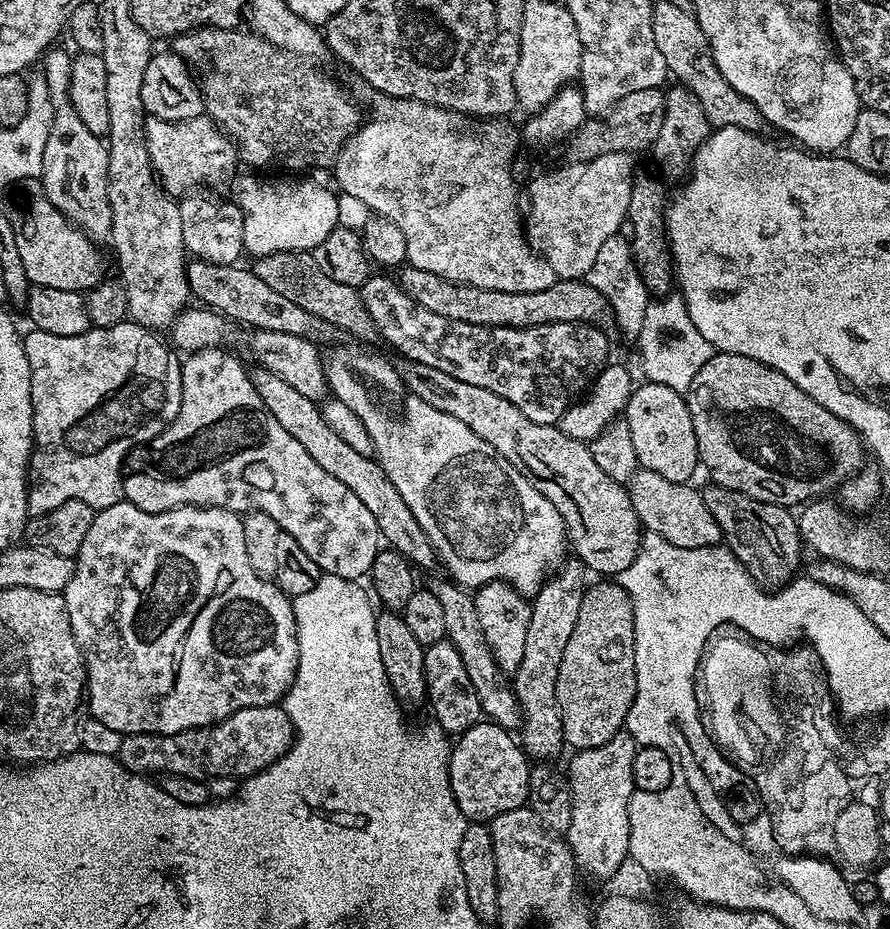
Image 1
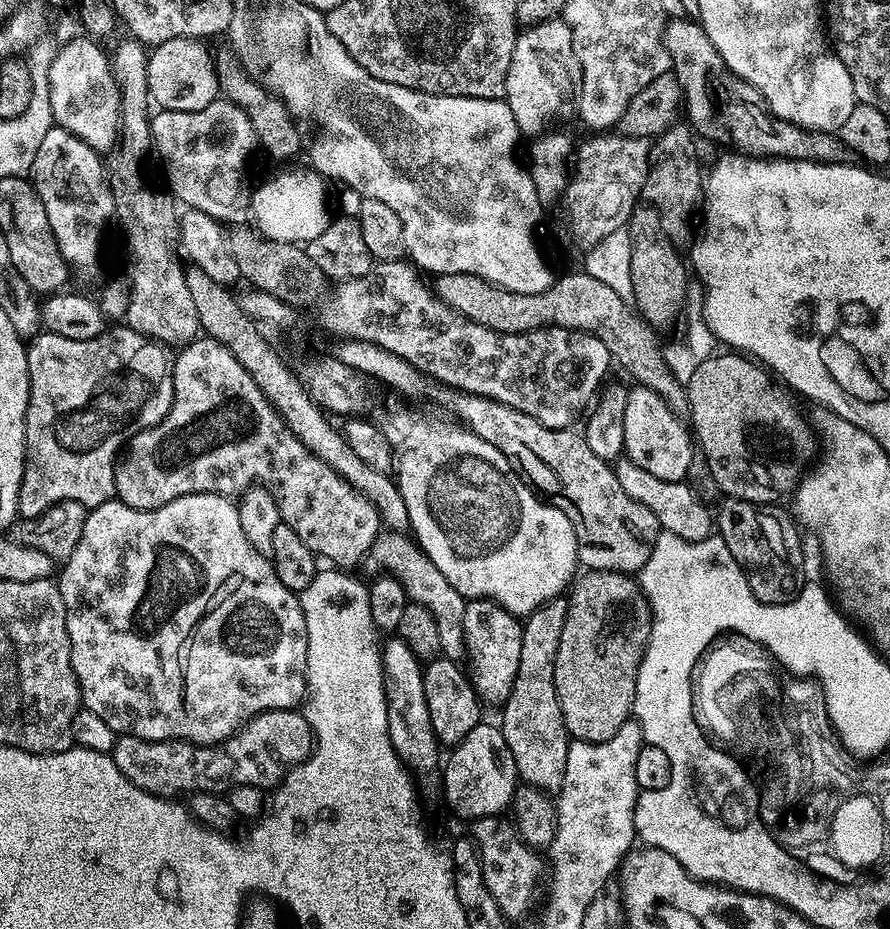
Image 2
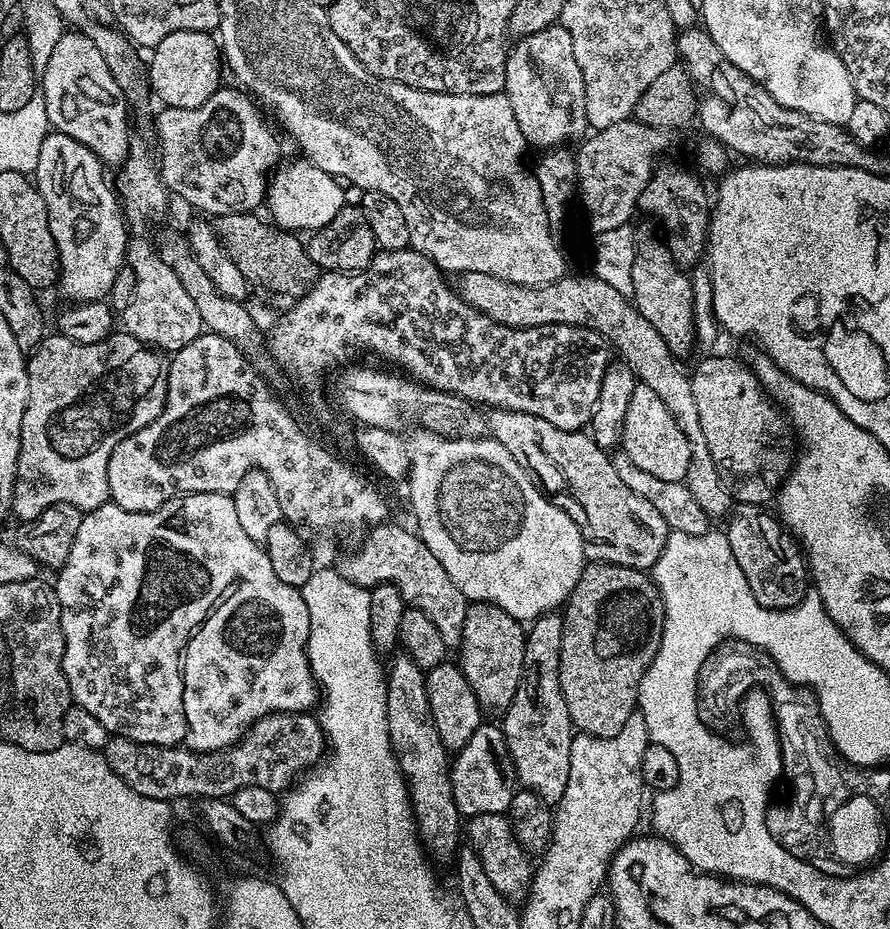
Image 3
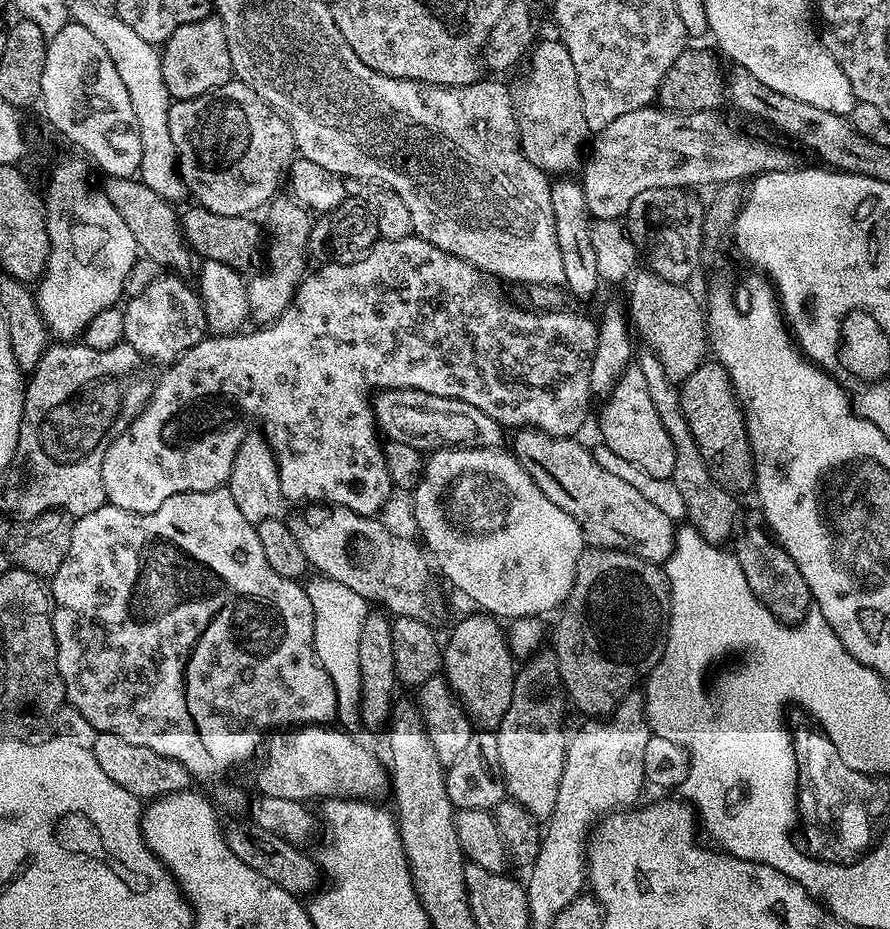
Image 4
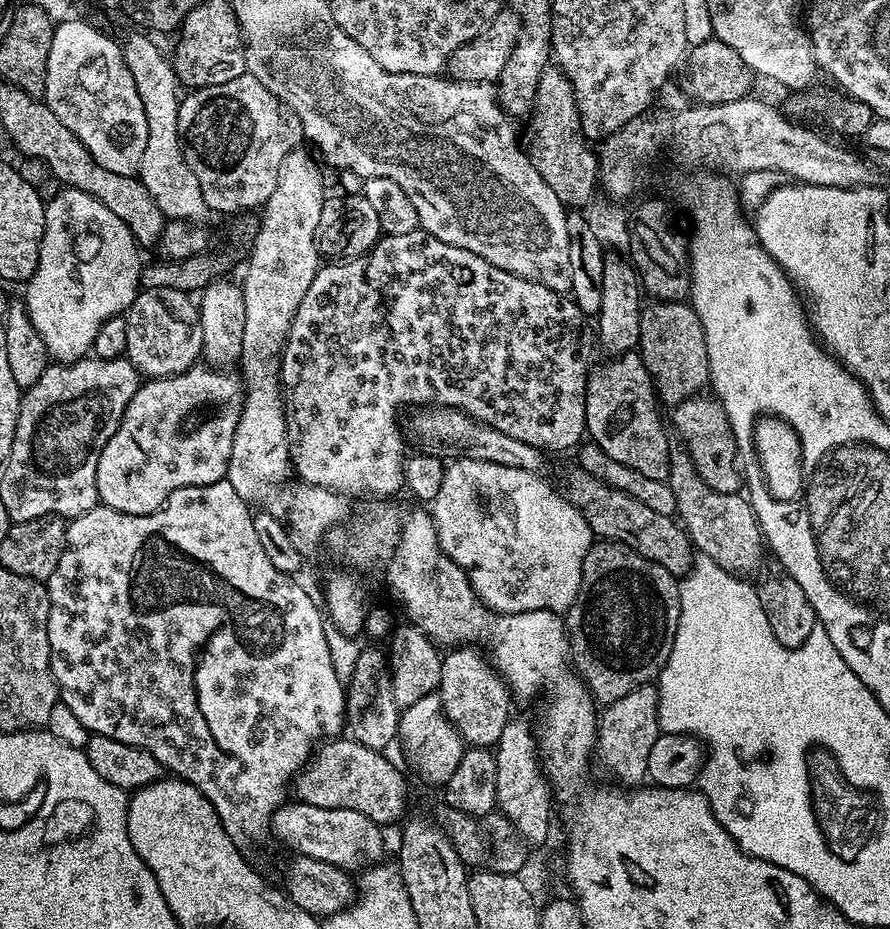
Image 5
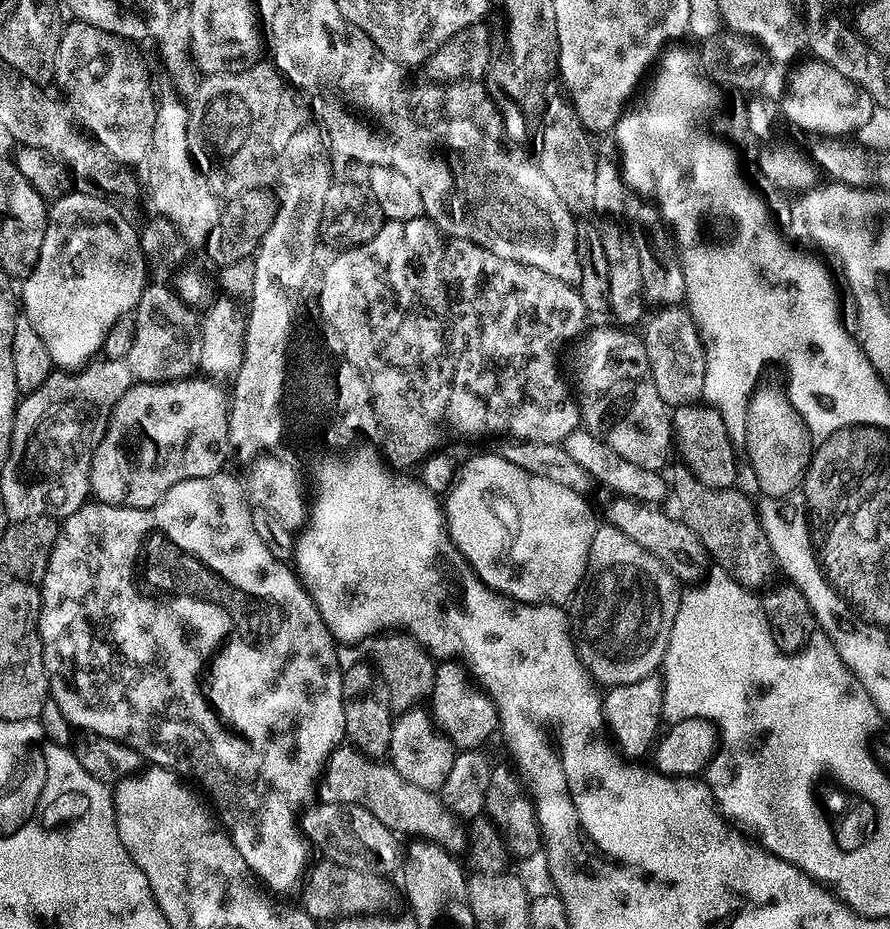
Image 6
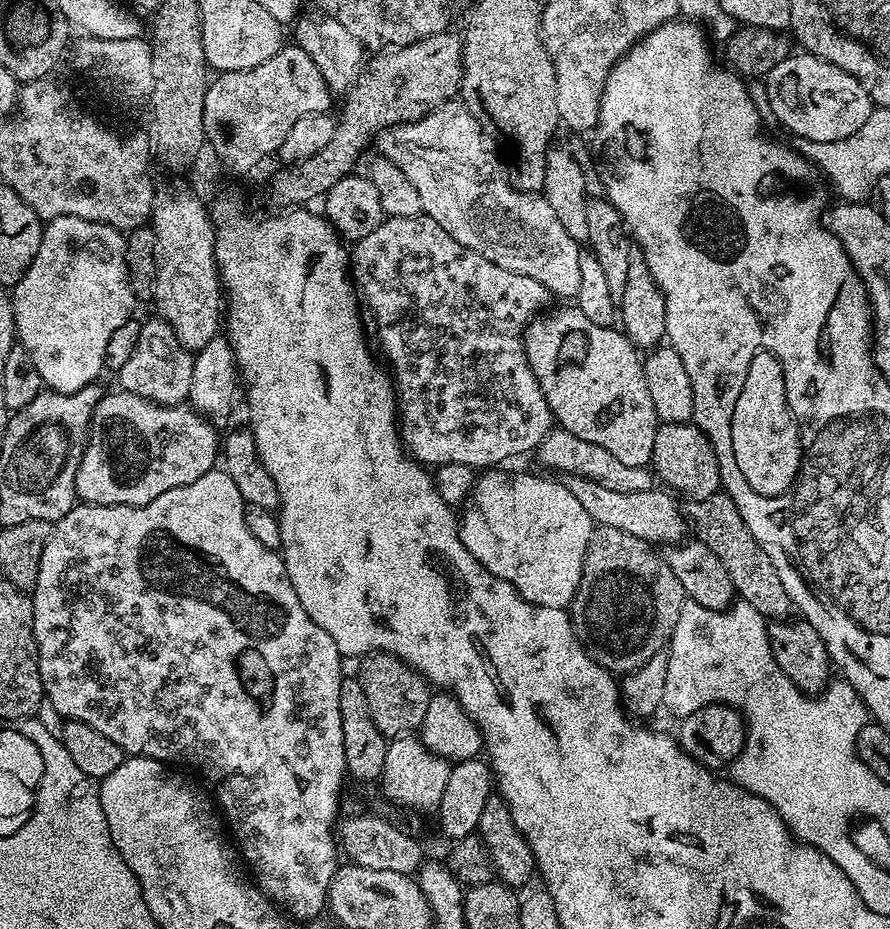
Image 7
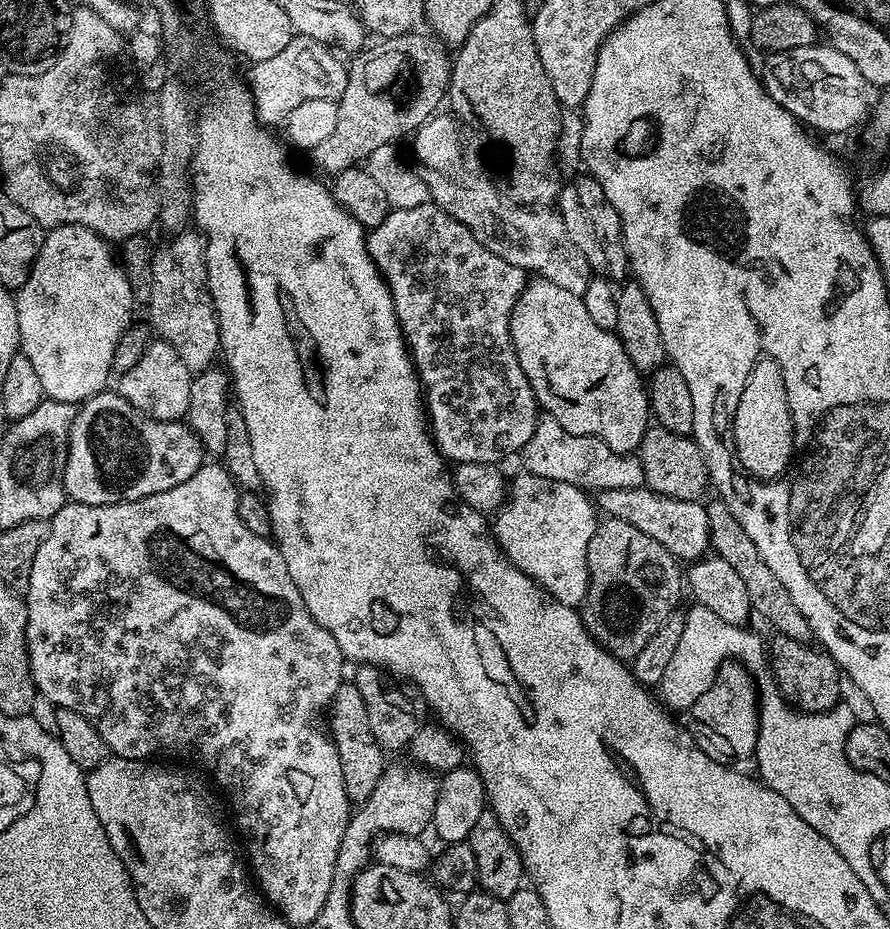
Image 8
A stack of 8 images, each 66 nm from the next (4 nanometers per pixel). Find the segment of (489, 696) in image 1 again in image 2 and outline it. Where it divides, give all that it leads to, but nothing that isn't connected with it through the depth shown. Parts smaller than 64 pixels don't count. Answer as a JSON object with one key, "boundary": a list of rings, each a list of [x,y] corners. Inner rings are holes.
{"boundary":[[[381,531],[376,541],[372,543],[370,560],[393,576],[396,576],[406,590],[409,601],[413,604],[425,604],[434,614],[438,626],[438,638],[443,655],[448,658],[460,658],[465,655],[464,619],[466,618],[466,598],[446,582],[442,570],[430,562],[430,558],[418,544],[407,535],[399,532]]]}

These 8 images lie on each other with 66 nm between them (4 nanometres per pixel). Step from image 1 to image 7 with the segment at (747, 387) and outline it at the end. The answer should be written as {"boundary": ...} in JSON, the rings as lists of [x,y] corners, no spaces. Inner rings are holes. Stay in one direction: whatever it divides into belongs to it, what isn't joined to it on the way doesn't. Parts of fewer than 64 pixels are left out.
{"boundary":[[[692,422],[687,424],[661,423],[657,427],[650,468],[658,477],[661,485],[667,486],[676,494],[685,492],[686,495],[692,496],[688,498],[693,501],[705,500],[717,495],[722,488],[718,458],[708,442],[708,436]]]}

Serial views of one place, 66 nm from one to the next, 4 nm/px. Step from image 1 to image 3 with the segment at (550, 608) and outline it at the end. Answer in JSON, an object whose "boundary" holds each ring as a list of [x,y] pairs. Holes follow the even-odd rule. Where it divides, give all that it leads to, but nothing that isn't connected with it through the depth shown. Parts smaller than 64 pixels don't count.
{"boundary":[[[559,611],[547,612],[544,616],[527,625],[524,638],[524,669],[518,682],[518,690],[503,713],[502,727],[504,741],[508,743],[508,753],[516,771],[517,781],[527,791],[538,794],[549,806],[559,805],[566,790],[566,778],[570,778],[570,746],[574,729],[572,719],[566,710],[566,702],[560,689],[560,647],[562,646],[563,615]]]}

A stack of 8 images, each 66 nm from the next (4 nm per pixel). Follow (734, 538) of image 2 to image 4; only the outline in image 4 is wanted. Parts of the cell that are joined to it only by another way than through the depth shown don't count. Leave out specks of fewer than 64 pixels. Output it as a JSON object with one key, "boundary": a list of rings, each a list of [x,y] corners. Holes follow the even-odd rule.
{"boundary":[[[748,528],[744,533],[741,531],[734,540],[734,555],[742,566],[742,574],[746,574],[746,582],[750,582],[750,590],[767,606],[770,614],[774,614],[782,624],[795,626],[806,618],[813,607],[810,586],[806,586],[806,578],[802,578],[798,566],[794,566],[780,541],[771,531],[761,528]]]}

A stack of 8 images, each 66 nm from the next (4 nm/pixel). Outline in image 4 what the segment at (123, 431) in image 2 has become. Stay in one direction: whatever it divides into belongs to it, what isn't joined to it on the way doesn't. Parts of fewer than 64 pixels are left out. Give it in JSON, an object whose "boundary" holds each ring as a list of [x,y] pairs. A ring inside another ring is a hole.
{"boundary":[[[82,342],[49,343],[38,366],[27,377],[18,446],[8,474],[2,480],[4,504],[13,517],[16,515],[17,521],[29,520],[53,510],[79,518],[104,505],[102,458],[106,458],[106,450],[113,440],[119,438],[133,418],[147,406],[154,387],[151,370],[149,361],[142,359],[136,350],[123,342],[105,352],[94,350]]]}

